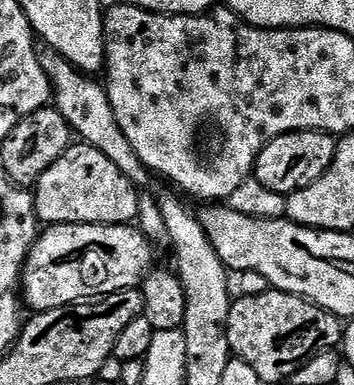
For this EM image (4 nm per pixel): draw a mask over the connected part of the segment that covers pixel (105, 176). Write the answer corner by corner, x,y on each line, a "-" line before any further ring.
73,144
36,181
36,216
44,224
73,222
83,226
122,226
135,223
140,214
140,198
132,181
102,152
93,146

